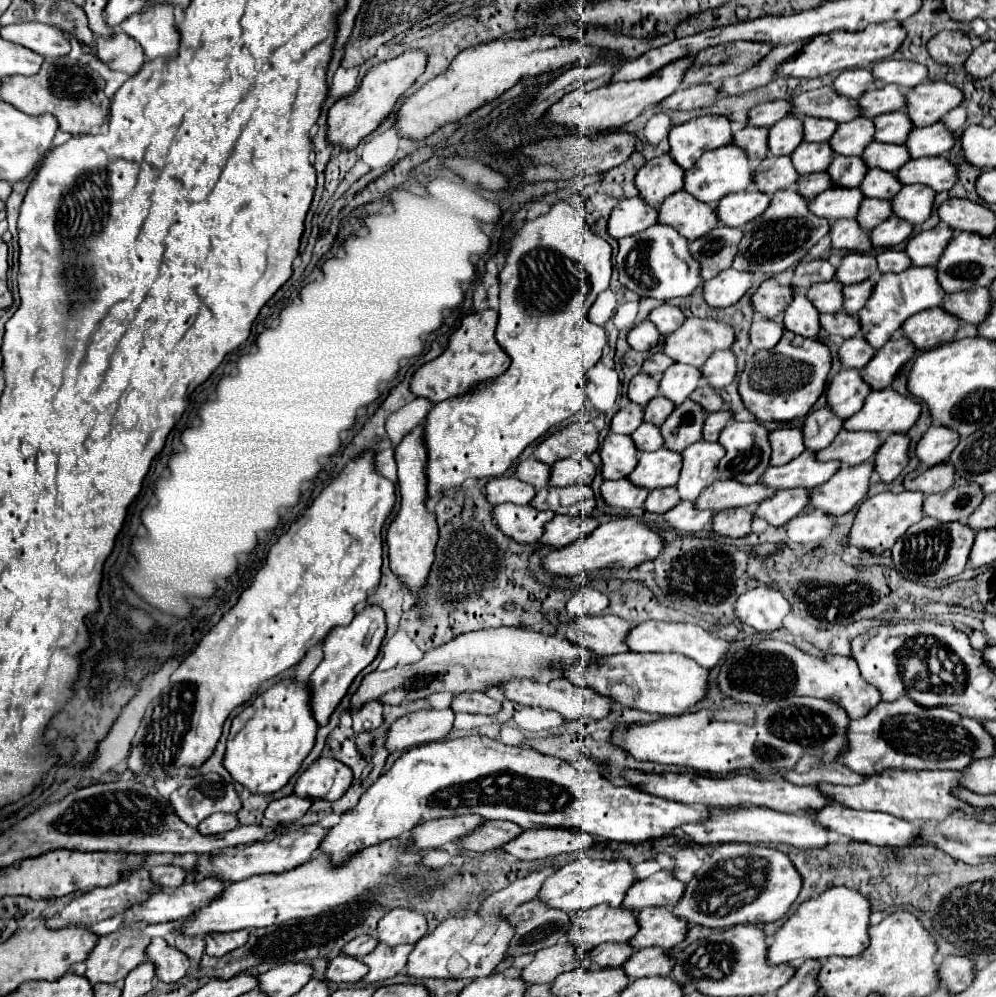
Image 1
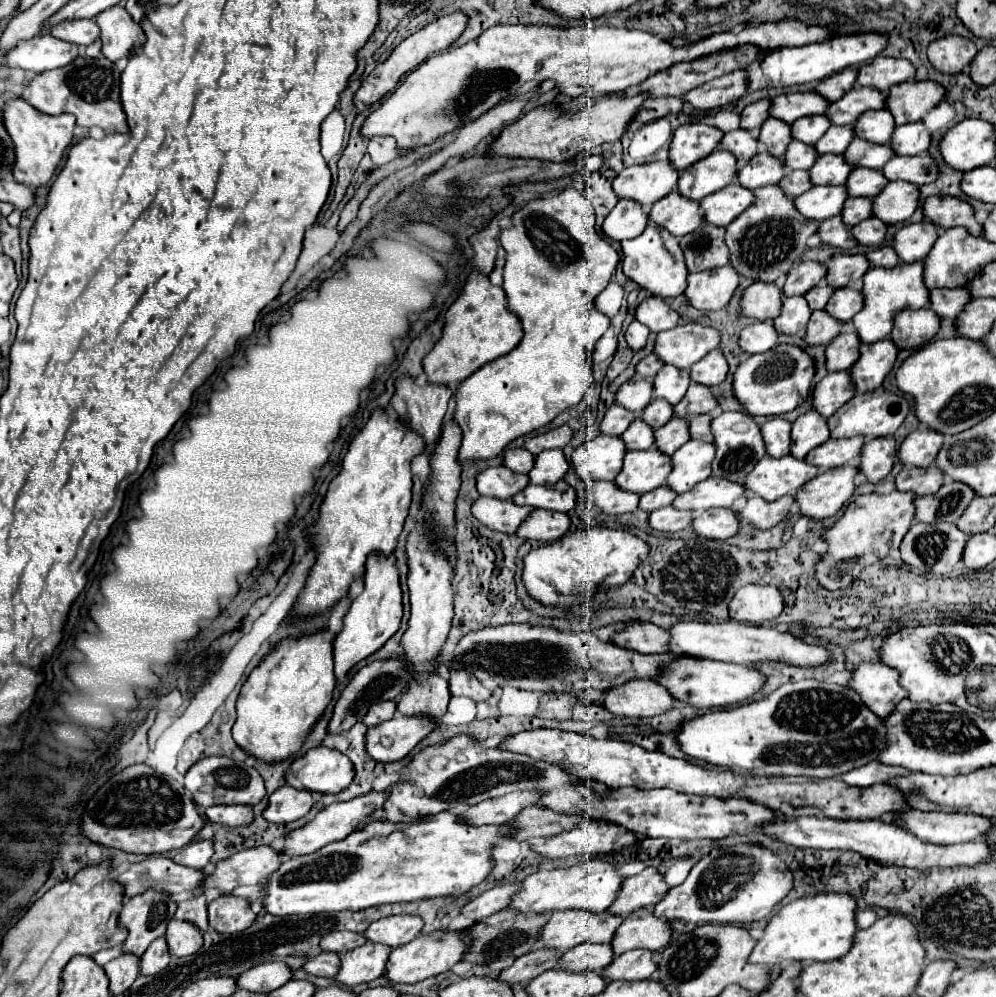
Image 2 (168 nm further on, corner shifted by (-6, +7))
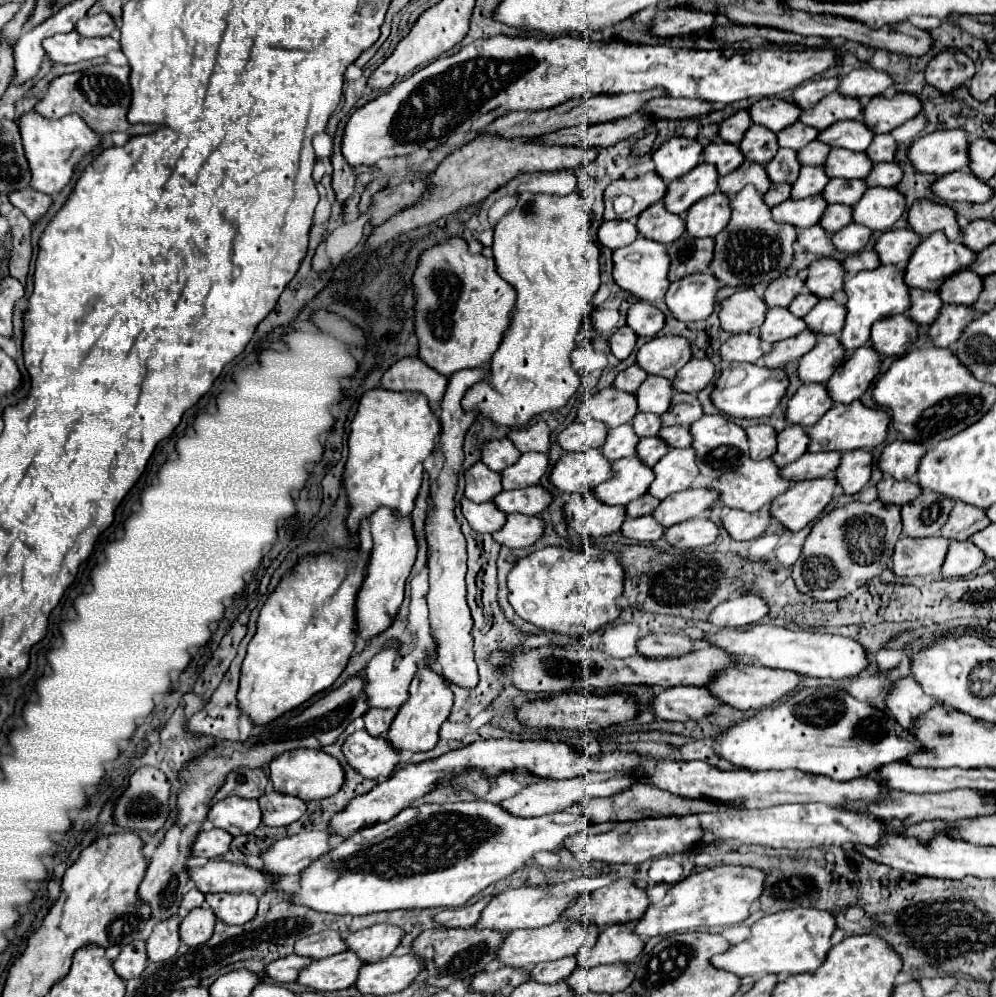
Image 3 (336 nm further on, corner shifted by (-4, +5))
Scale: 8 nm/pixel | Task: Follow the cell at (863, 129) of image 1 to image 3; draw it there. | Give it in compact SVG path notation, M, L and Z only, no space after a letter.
M813 140L811 144L807 144L805 148L801 148L797 152L797 160L801 162L801 166L821 166L829 154L829 146L819 142L819 140Z

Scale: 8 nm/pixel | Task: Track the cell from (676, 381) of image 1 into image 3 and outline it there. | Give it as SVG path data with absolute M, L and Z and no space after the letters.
M647 376L647 380L637 390L637 410L639 412L653 412L661 414L671 404L673 386L669 380L663 380L661 376Z

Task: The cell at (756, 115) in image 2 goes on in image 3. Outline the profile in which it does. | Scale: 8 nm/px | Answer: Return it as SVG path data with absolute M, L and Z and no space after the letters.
M739 110L733 116L729 116L727 120L723 120L719 124L719 140L729 142L729 144L737 144L743 136L743 132L751 126L751 118L747 110Z

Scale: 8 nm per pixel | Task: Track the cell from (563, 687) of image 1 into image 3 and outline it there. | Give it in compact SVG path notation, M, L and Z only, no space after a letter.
M673 686L653 700L653 714L661 720L699 720L703 716L715 714L723 702L709 692L709 688L697 686Z

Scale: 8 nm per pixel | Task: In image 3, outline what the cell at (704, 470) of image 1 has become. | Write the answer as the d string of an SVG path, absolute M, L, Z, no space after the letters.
M693 448L669 450L663 456L663 460L659 460L653 466L653 472L655 472L655 480L649 486L651 496L665 500L669 494L687 490L699 474Z

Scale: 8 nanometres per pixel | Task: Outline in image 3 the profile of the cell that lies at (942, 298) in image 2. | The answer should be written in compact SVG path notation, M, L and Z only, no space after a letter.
M911 288L909 298L911 298L911 306L907 310L907 316L915 324L927 324L929 326L937 318L937 314L943 306L937 292L921 292L919 288Z

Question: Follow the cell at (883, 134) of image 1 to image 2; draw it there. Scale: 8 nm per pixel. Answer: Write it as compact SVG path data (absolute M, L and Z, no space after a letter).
M887 108L869 110L859 116L853 128L859 138L877 144L891 144L891 134L895 132L895 120L891 118L891 112Z

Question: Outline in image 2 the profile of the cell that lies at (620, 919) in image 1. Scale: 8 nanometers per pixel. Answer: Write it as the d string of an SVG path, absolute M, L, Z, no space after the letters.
M587 910L553 912L541 930L541 946L567 952L573 946L583 944L583 942L611 942L611 938L615 936L615 930L619 928L619 922L623 922L623 918L617 914L609 914L609 912L601 912L601 914L593 914Z

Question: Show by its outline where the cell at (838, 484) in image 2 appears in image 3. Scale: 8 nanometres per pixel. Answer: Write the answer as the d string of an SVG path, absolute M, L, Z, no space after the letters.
M815 478L793 484L785 494L773 500L769 512L783 528L797 532L805 528L833 500L835 478Z

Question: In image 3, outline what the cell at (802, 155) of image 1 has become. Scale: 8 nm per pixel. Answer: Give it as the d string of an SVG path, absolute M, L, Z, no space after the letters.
M779 148L775 158L765 166L765 172L773 184L793 184L799 176L801 164L797 152L789 148Z

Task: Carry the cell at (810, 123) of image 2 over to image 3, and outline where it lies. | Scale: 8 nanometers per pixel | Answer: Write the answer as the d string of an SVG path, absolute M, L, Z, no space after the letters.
M795 122L791 126L787 126L785 130L777 132L777 144L781 148L791 148L791 150L799 150L803 146L807 146L811 140L817 138L817 130L811 126L805 126L803 122Z

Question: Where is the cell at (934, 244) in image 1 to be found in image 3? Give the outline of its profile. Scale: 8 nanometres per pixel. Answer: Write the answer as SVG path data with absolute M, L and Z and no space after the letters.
M909 228L901 230L887 230L881 234L881 238L875 244L875 252L881 260L881 264L893 264L893 266L903 266L907 264L911 252L917 248L921 242L921 236L917 236Z

